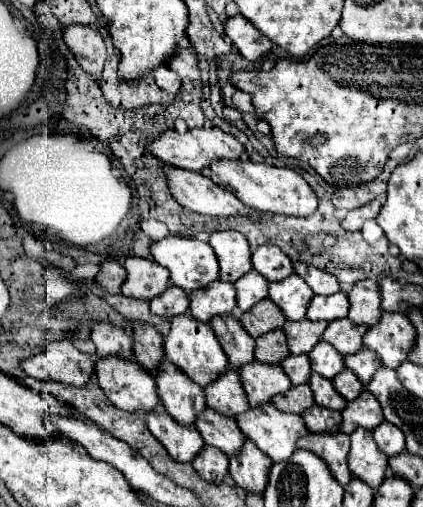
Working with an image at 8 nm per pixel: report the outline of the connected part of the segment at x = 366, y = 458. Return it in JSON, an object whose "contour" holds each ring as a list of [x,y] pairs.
{"contour":[[[364,429],[352,431],[348,467],[356,477],[360,477],[372,489],[376,489],[384,481],[388,471],[388,457],[376,447],[372,433]]]}

